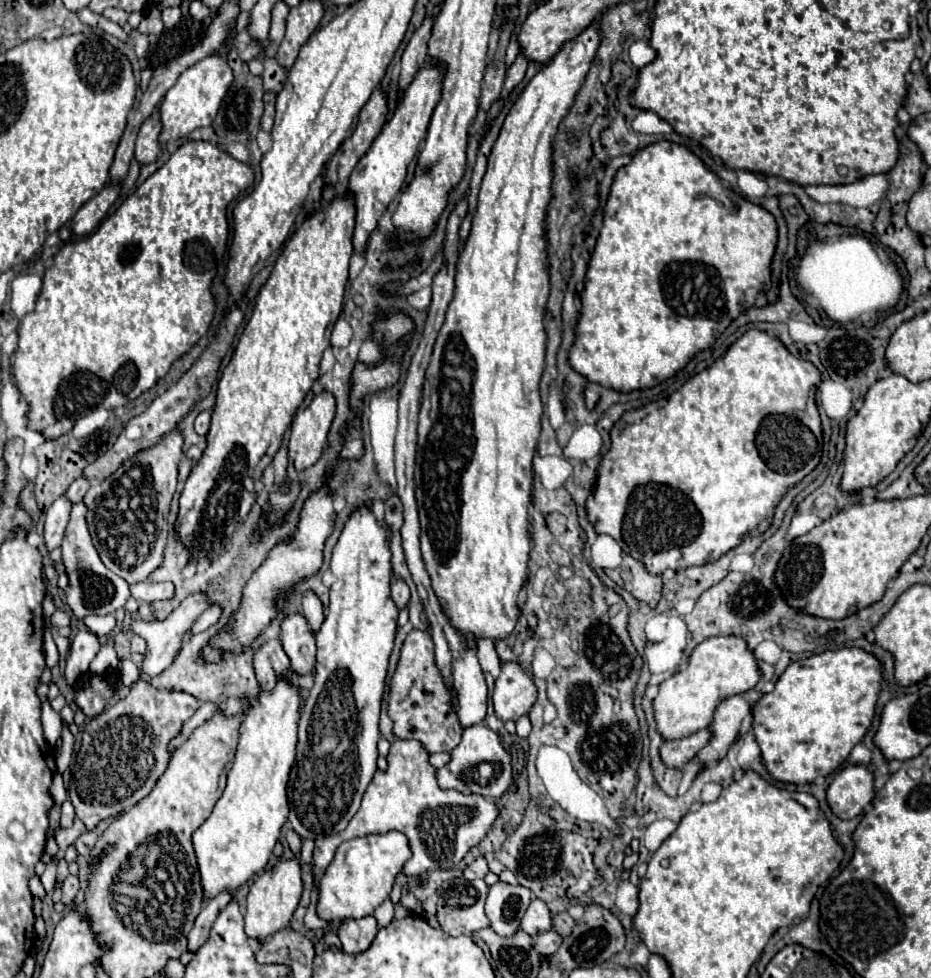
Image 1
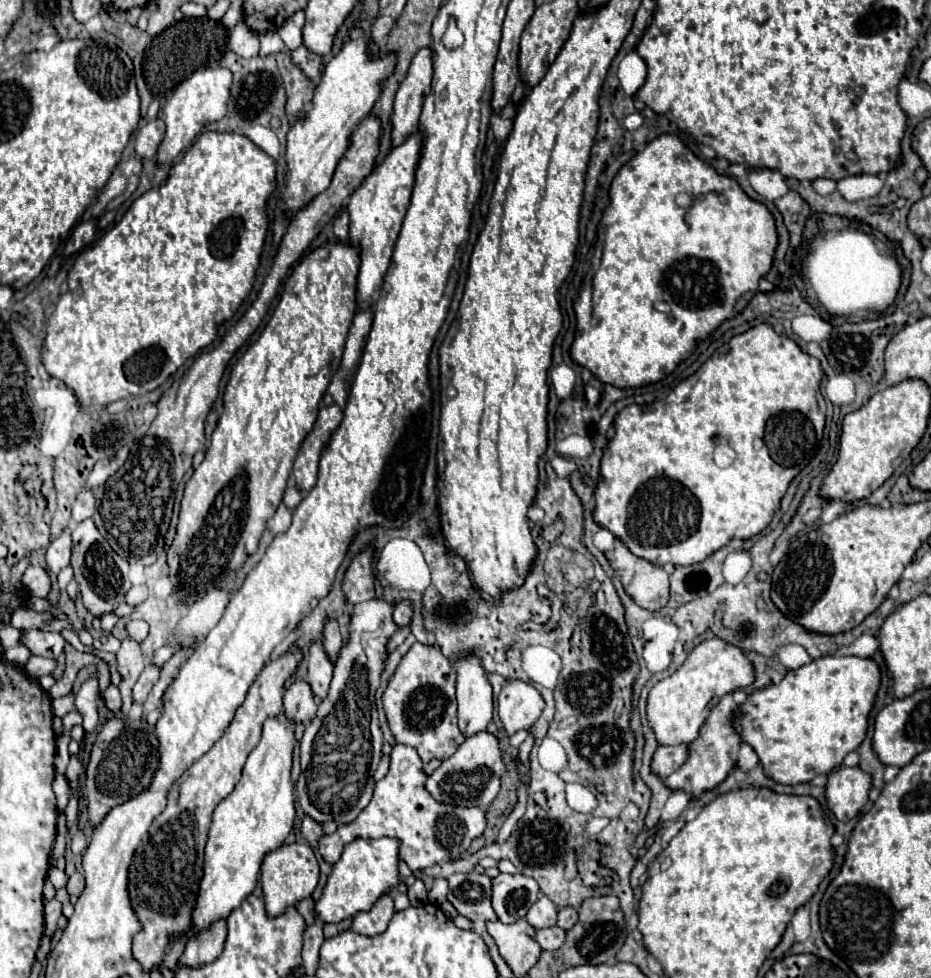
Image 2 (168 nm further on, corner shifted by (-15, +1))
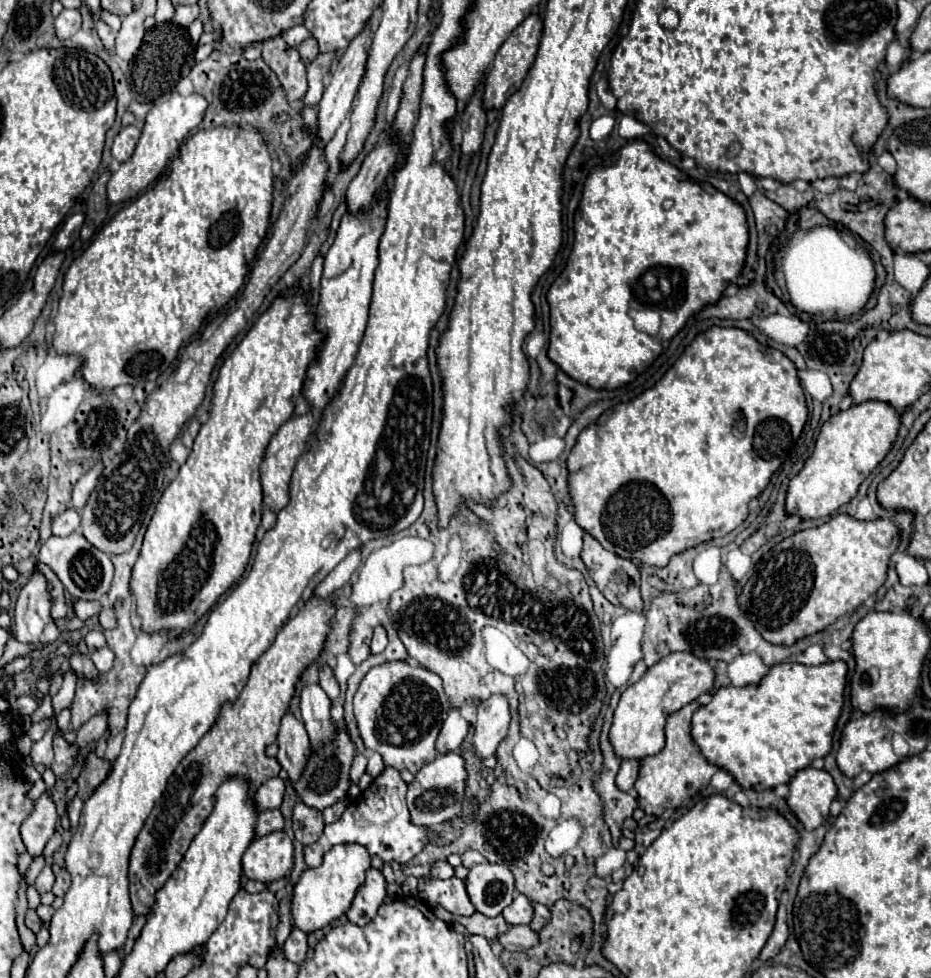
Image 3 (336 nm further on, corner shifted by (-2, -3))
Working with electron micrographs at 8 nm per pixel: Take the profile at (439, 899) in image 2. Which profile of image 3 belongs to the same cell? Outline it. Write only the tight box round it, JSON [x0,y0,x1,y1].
[428,860,454,878]

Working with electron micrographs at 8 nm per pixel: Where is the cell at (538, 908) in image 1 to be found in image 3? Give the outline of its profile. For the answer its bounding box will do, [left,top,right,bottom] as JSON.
[502,894,534,926]

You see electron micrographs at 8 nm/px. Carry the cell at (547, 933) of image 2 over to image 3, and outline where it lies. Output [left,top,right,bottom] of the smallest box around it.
[496,926,538,952]

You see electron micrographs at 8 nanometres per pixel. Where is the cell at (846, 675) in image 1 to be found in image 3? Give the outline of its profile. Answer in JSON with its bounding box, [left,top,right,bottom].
[690,660,848,790]

